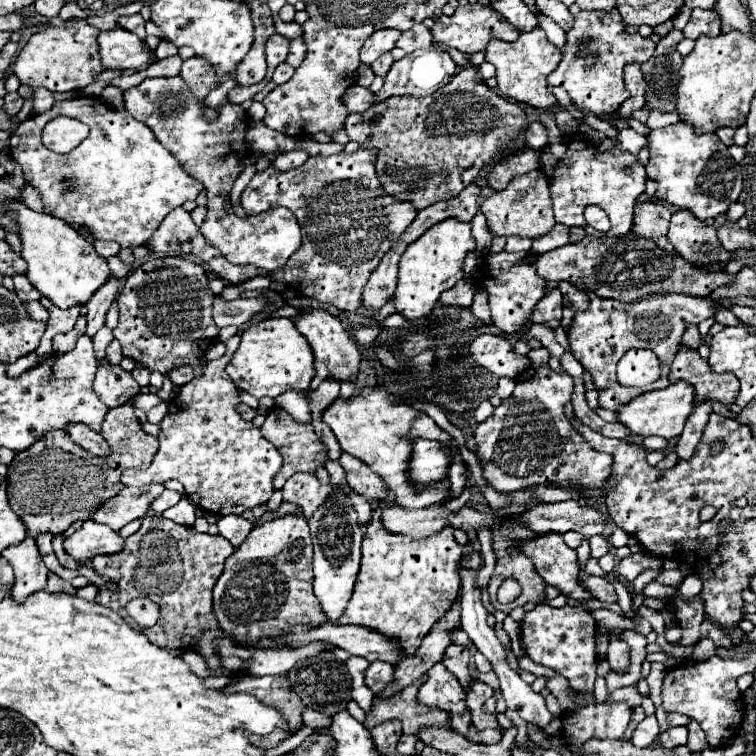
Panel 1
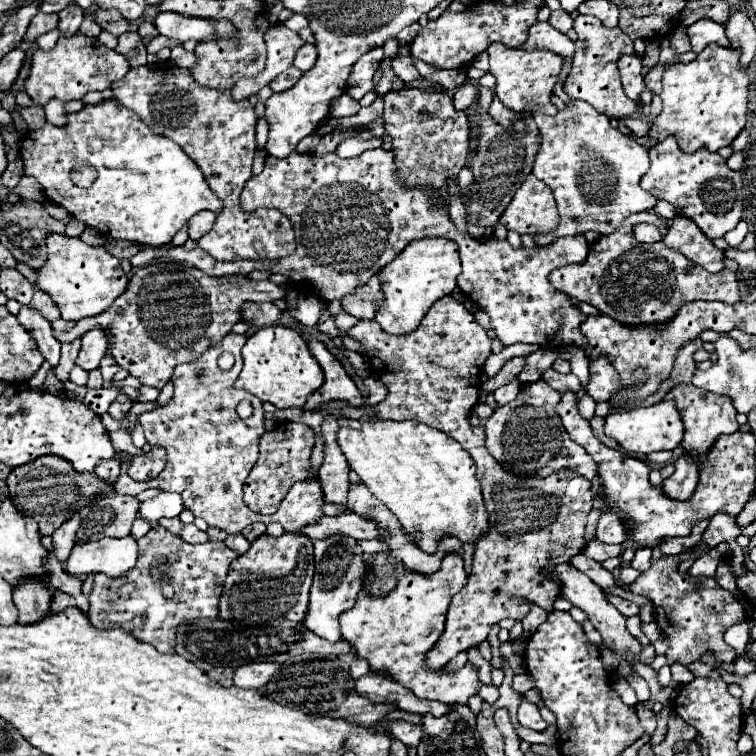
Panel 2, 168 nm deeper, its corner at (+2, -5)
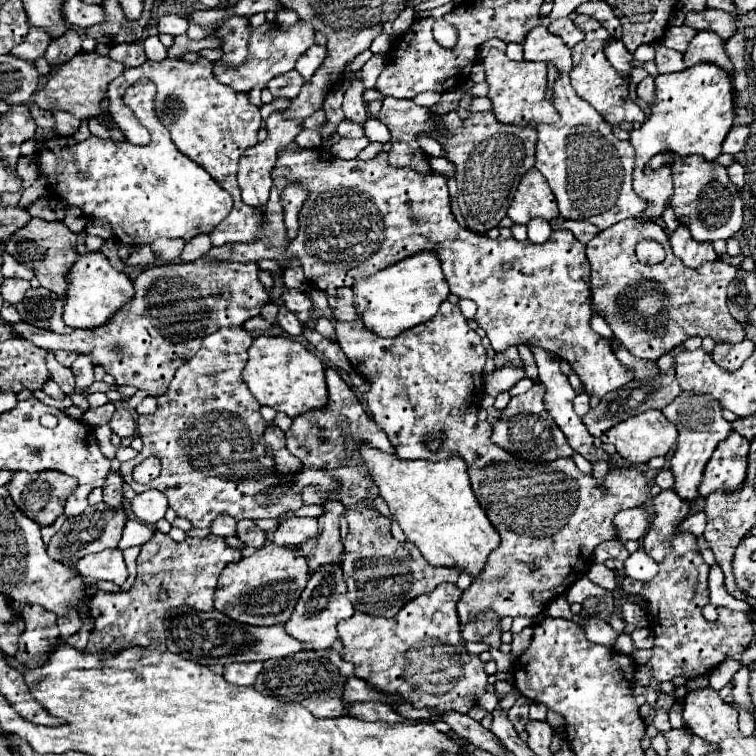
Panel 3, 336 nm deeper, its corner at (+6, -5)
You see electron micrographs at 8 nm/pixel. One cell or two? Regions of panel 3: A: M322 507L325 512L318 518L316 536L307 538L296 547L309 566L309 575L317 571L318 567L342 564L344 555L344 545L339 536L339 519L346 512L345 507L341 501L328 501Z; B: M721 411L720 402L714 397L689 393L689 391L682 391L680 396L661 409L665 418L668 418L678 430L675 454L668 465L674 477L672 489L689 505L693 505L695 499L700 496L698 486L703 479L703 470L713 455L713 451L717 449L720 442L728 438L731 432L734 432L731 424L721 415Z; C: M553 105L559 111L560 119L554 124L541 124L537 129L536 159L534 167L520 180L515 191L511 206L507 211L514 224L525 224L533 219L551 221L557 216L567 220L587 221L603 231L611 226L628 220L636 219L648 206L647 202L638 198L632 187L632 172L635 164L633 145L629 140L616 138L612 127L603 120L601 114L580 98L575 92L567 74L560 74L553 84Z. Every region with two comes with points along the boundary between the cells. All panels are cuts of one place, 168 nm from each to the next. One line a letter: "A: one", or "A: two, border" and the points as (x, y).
A: one
B: one
C: two, border (534, 166), (550, 187), (557, 202), (560, 215)

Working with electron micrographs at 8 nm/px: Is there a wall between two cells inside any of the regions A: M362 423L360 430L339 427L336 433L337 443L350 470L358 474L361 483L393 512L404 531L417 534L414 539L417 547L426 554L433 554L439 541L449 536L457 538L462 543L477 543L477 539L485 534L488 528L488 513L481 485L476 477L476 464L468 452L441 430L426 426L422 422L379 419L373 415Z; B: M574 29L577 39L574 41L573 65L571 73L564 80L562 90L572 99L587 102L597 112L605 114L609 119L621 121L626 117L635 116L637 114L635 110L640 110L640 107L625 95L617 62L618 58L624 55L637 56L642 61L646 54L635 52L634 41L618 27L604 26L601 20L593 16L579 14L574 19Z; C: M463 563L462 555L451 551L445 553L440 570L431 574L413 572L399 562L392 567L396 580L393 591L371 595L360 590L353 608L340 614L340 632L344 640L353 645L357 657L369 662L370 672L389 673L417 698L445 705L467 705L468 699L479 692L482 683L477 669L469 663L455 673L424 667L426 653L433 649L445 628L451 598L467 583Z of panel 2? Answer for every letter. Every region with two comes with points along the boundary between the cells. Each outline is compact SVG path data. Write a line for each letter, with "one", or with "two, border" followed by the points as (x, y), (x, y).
A: one
B: one
C: one

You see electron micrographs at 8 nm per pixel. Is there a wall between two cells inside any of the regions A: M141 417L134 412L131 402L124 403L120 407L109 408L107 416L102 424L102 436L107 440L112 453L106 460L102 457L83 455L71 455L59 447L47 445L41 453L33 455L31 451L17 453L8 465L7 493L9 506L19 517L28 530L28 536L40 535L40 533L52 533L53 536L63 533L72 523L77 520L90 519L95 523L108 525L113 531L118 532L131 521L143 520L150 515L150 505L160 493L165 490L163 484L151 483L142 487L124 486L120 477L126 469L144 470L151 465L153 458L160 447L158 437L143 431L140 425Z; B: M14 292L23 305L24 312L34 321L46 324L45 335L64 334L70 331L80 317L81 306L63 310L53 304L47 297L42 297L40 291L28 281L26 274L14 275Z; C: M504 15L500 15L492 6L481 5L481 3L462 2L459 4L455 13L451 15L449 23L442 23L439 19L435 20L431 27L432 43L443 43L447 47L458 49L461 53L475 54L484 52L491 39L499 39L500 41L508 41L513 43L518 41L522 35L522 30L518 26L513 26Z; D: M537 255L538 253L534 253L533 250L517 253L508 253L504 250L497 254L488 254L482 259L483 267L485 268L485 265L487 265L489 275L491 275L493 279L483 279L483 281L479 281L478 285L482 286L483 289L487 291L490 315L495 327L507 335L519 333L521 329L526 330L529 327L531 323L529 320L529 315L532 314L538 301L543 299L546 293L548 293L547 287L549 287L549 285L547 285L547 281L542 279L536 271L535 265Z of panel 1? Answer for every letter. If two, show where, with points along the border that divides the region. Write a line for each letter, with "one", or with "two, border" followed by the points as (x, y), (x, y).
A: two, border (123, 485), (116, 493), (107, 498), (90, 517)
B: two, border (41, 296), (39, 302), (48, 312), (49, 316), (46, 324)
C: one
D: one

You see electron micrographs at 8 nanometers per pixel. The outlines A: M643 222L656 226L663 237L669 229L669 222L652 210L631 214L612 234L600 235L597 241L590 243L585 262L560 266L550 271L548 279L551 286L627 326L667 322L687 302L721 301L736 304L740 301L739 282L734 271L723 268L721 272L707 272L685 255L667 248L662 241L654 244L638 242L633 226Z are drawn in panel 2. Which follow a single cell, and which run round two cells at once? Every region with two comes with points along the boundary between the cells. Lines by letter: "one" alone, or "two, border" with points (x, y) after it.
A: one

